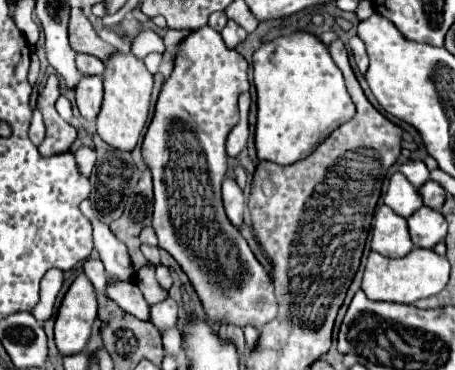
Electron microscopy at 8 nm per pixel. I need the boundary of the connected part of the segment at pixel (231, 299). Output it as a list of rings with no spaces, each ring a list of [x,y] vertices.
[[[211,26],[191,32],[177,46],[173,72],[163,82],[155,114],[143,138],[143,160],[153,174],[153,228],[159,238],[159,248],[167,250],[187,274],[207,318],[211,322],[227,322],[241,328],[247,324],[261,328],[279,312],[273,280],[259,264],[241,232],[229,222],[221,202],[221,182],[227,172],[225,142],[233,126],[239,122],[239,94],[249,90],[247,66],[247,60],[237,50],[227,48],[221,34]]]

